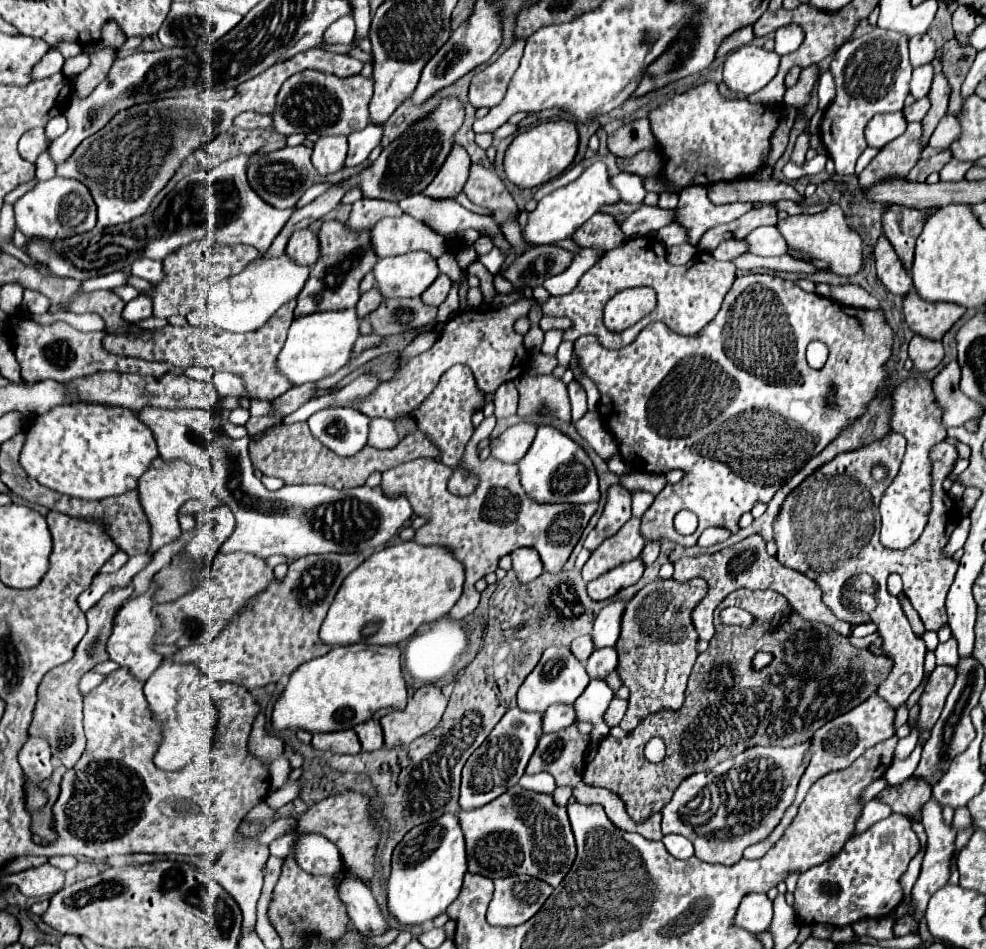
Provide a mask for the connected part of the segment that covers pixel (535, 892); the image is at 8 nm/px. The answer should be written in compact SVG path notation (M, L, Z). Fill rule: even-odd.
M533 876L497 878L487 922L491 926L519 926L539 912L551 892L547 882Z

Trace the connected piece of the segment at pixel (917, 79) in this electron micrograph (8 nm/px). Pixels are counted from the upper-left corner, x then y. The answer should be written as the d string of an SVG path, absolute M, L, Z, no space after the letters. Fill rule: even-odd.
M931 64L915 68L913 76L911 76L911 82L909 82L913 98L917 98L917 100L923 98L927 94L927 90L931 88L931 80L933 80L933 66Z

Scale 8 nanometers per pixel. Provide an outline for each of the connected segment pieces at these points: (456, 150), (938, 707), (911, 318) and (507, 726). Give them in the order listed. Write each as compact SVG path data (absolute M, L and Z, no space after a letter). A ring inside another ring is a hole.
M453 142L447 160L439 168L433 182L427 186L425 194L431 198L453 198L455 194L459 194L463 190L463 182L467 180L469 164L471 160L467 150L461 144Z
M937 666L931 672L925 692L919 698L919 716L915 720L915 728L919 732L931 730L931 726L937 722L953 682L955 682L955 668L953 666Z
M915 292L903 296L903 316L907 326L913 334L929 340L941 340L963 314L965 308L959 304L925 302L919 300Z
M511 708L491 730L487 740L465 762L461 774L459 806L463 810L485 806L503 792L507 792L511 786L515 786L525 772L525 766L539 742L539 736L541 736L541 714Z

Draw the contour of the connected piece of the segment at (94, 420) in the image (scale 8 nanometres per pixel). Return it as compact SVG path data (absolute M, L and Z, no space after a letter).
M77 402L55 406L29 422L19 462L29 478L35 478L39 484L55 492L81 500L103 500L109 496L119 496L135 490L139 478L151 468L151 462L157 456L157 440L151 428L139 420L139 414L135 410L123 406Z

